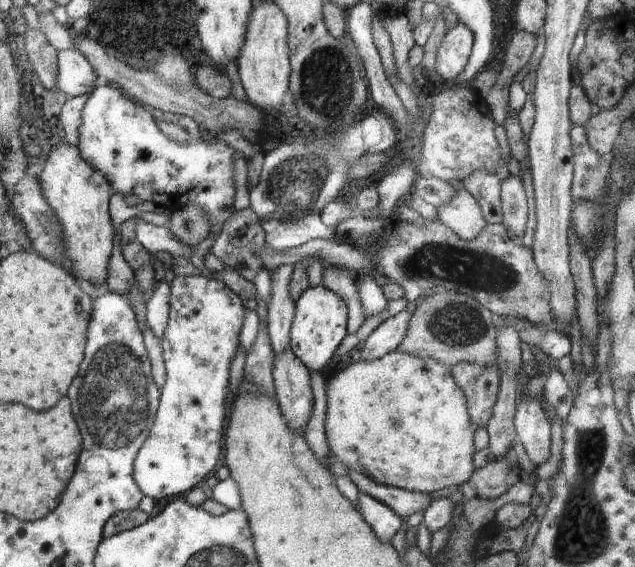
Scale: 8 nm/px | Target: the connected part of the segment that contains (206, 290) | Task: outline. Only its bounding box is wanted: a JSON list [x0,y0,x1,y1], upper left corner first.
[133,275,244,501]

